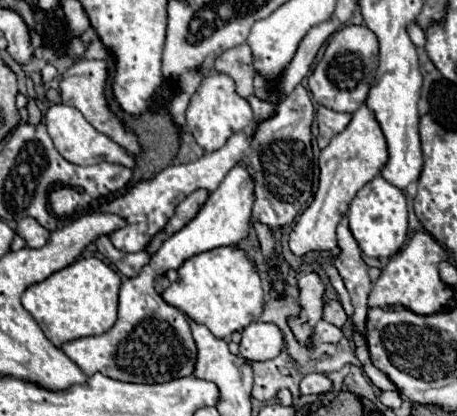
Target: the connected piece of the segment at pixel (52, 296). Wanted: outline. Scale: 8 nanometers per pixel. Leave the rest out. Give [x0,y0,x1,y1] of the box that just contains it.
[23,258,121,346]

